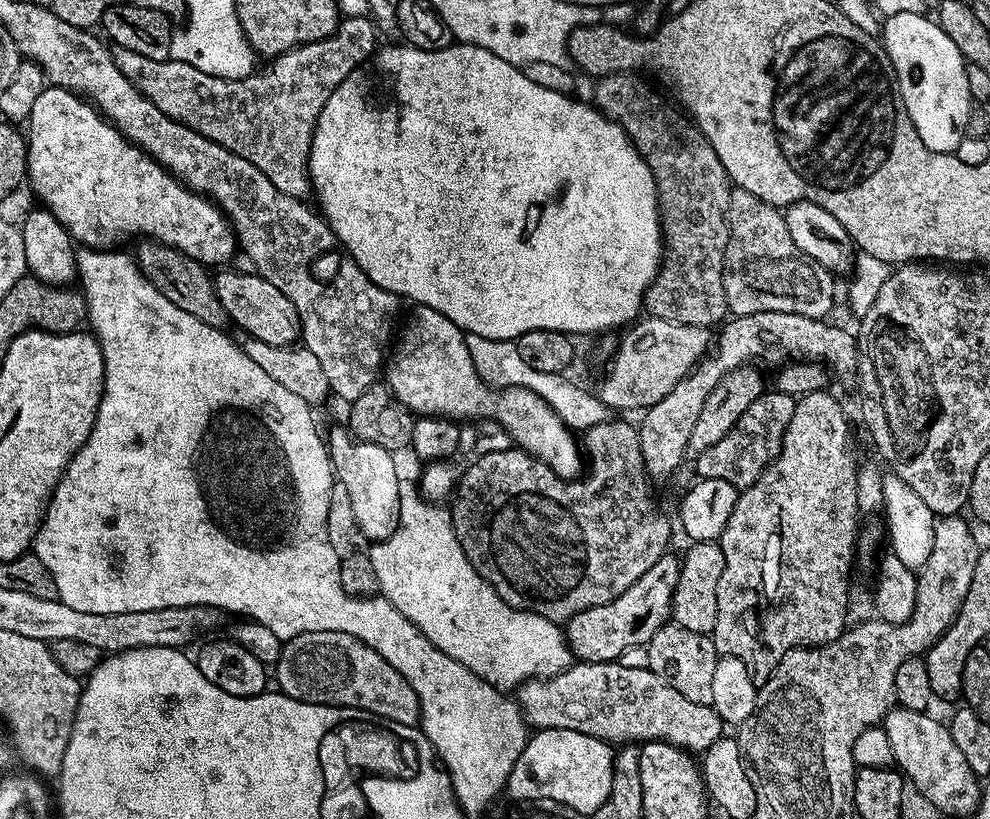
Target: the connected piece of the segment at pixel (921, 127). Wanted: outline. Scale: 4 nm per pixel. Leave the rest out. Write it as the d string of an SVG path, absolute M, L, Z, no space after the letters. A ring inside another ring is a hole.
M919 11L895 13L883 21L882 43L892 64L894 84L900 103L916 127L918 138L932 152L955 153L968 130L974 101L968 85L966 57L935 19L927 20Z

